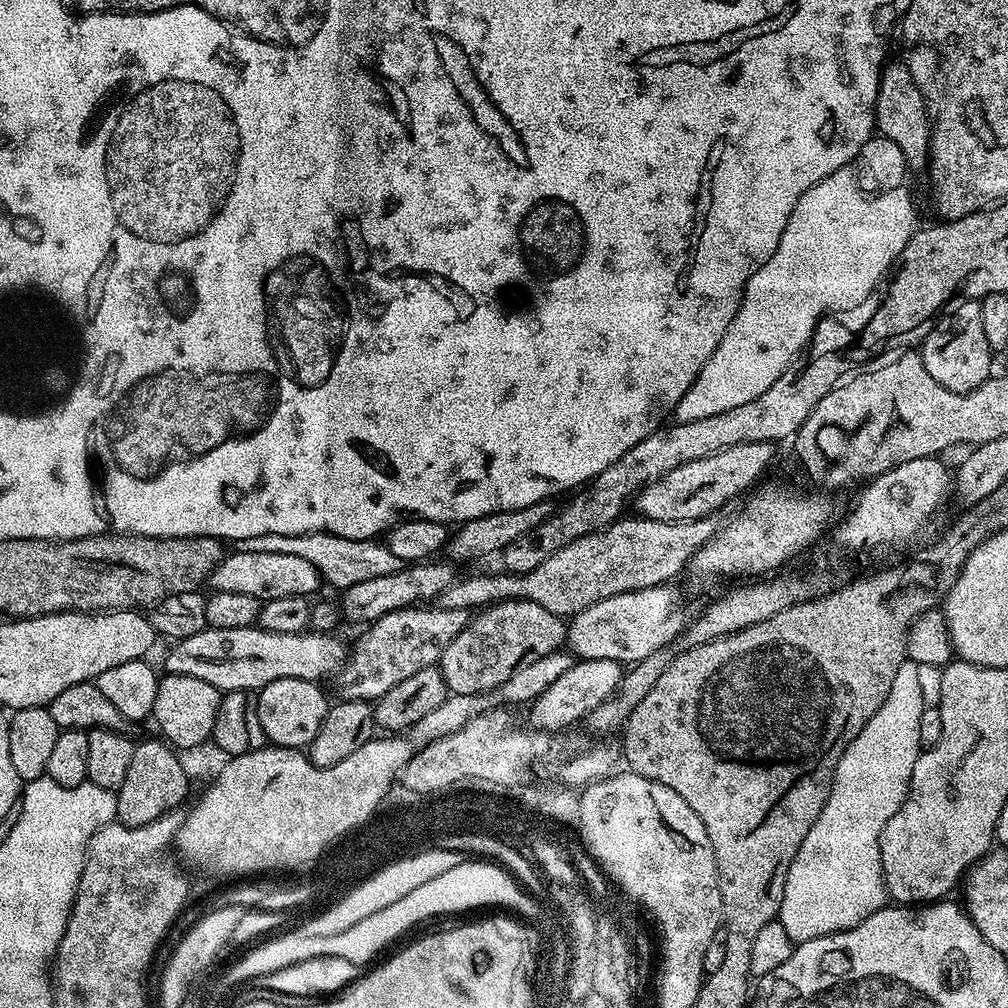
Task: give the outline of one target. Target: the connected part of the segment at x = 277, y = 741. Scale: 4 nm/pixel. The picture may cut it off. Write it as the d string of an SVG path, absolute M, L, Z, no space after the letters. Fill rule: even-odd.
M278 678L278 682L270 682L256 692L258 719L262 722L264 739L269 745L277 748L307 749L314 734L318 734L330 707L330 700L324 697L320 688L323 687L315 680Z

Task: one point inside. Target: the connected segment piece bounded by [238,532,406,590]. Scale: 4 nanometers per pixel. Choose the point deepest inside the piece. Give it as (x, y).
(343, 562)

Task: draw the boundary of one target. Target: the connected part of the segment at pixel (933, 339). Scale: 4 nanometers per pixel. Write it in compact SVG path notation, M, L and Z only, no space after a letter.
M961 300L951 310L944 313L922 341L919 349L926 370L934 382L946 386L946 390L969 392L993 375L992 359L994 353L986 342L986 333L982 331L982 310L979 300Z

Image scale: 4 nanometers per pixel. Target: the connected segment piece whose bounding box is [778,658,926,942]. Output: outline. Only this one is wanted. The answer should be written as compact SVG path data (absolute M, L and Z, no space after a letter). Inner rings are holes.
M907 658L902 666L898 666L898 674L894 678L894 686L890 686L890 694L886 694L886 702L882 702L874 718L870 718L870 722L862 726L858 738L854 738L850 746L846 746L834 774L830 798L826 806L822 806L818 822L810 826L810 834L802 838L802 846L798 846L794 862L790 862L778 919L794 942L813 940L858 926L858 922L870 918L870 914L885 907L889 899L882 874L880 835L886 822L890 822L892 815L908 797L908 783L914 774L914 762L922 751L918 742L918 722L922 722L926 701L924 680L920 677L920 672L922 673L921 665Z

